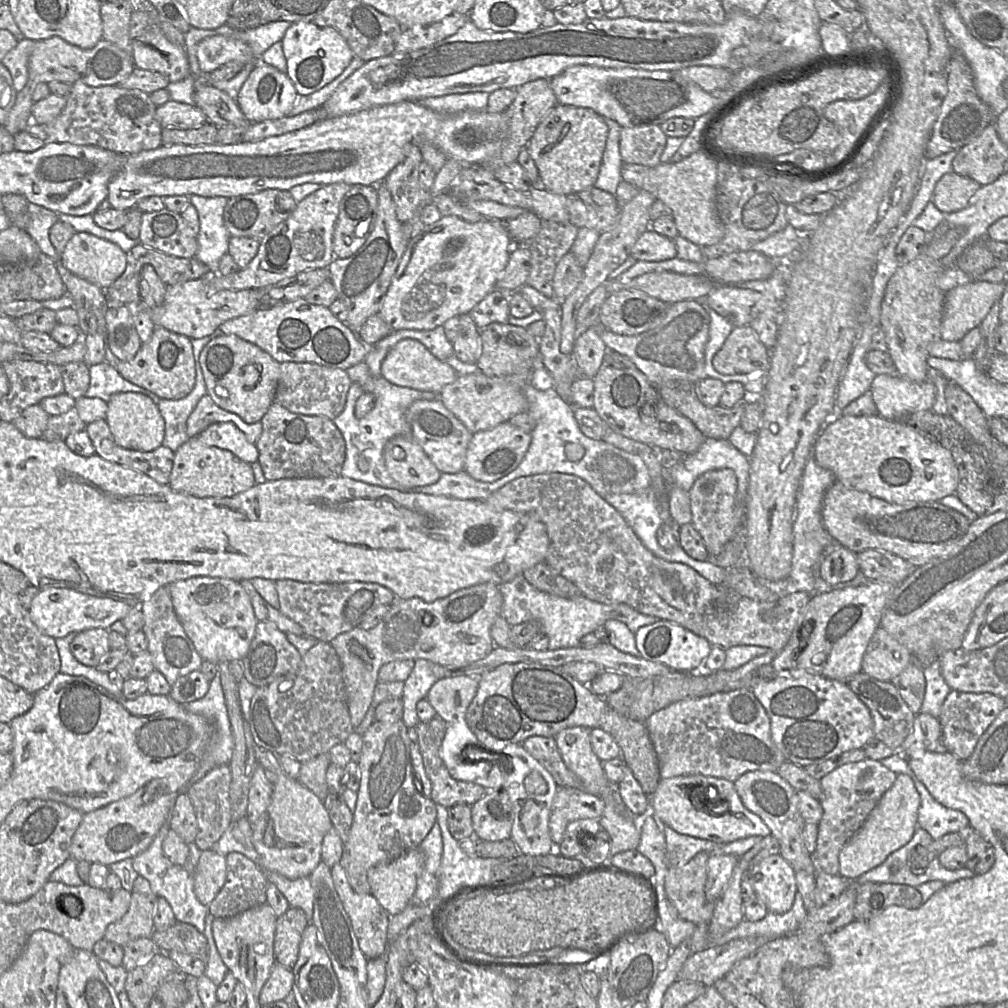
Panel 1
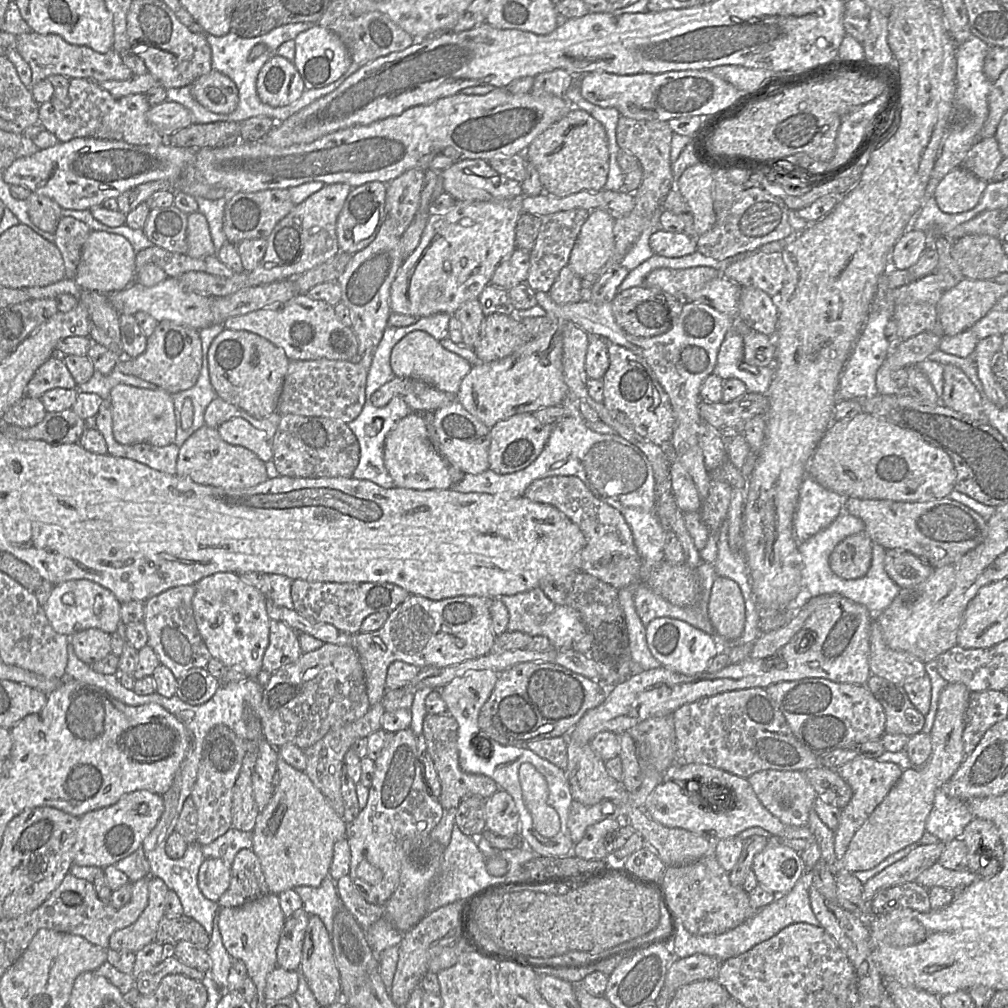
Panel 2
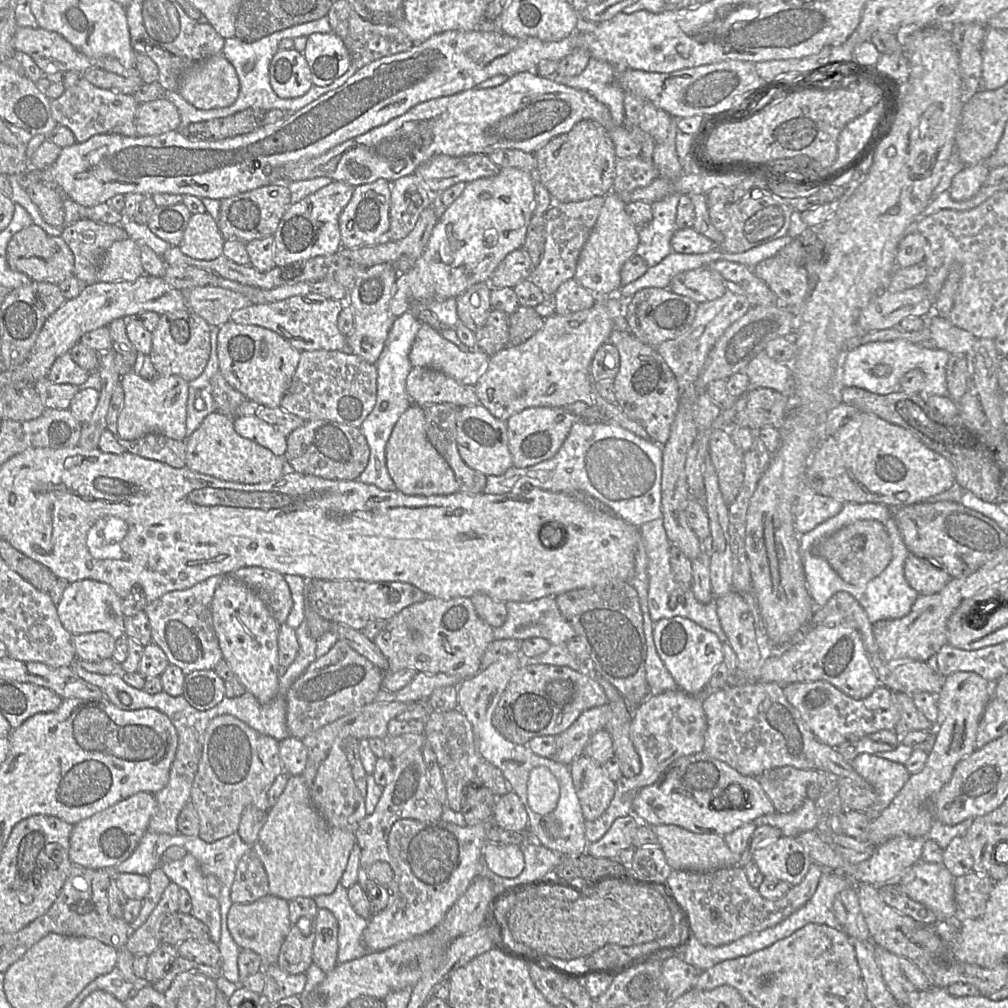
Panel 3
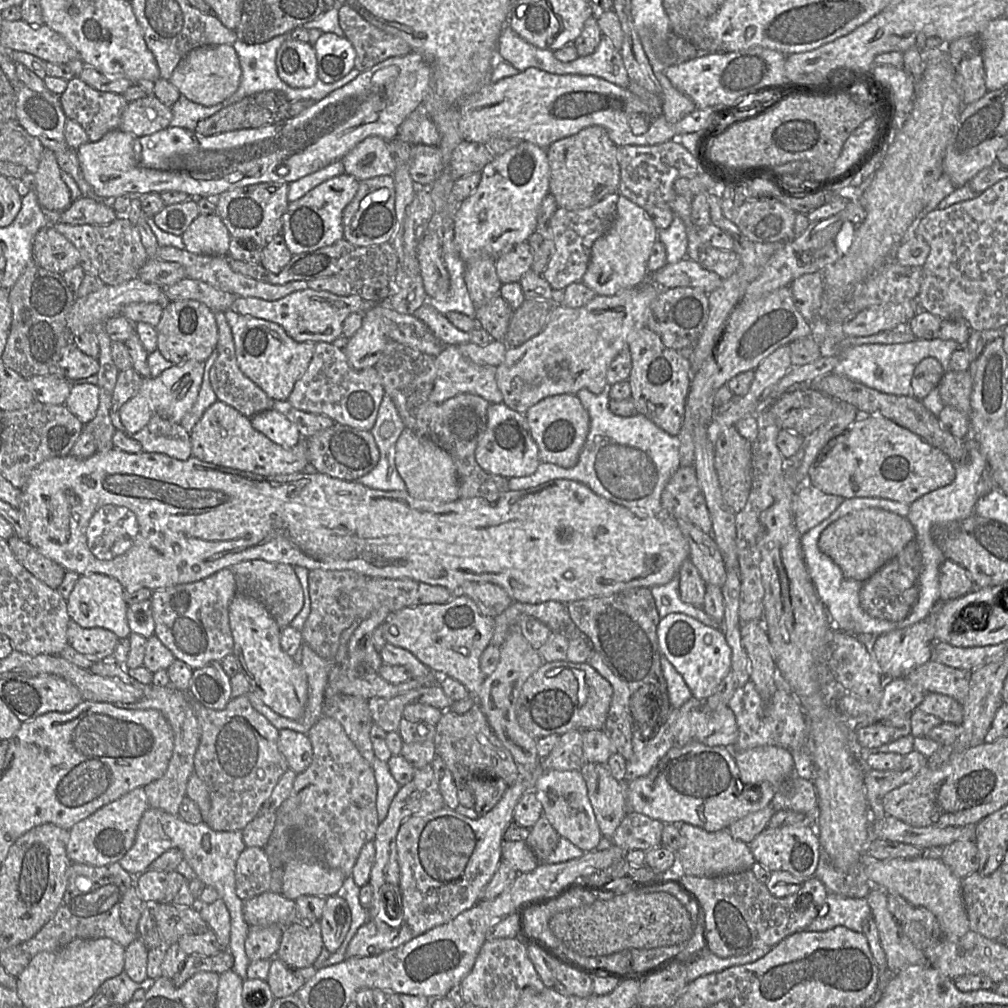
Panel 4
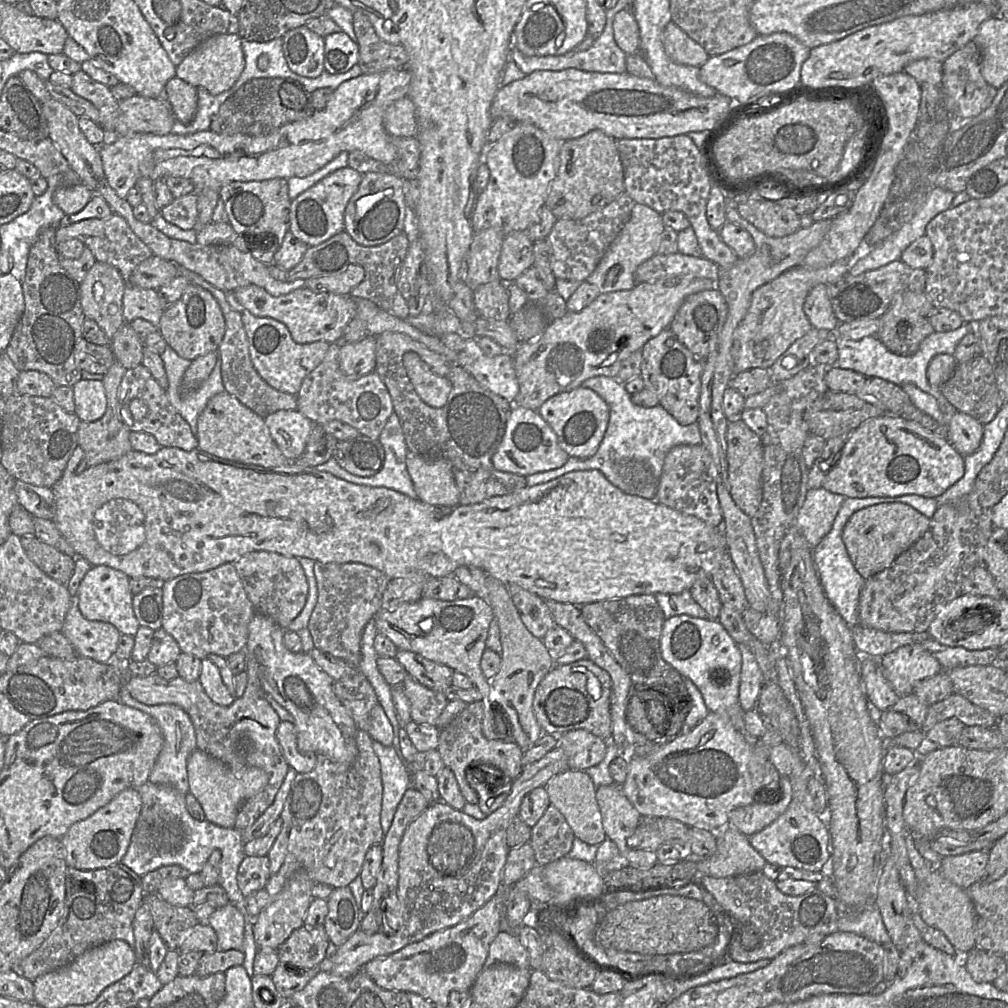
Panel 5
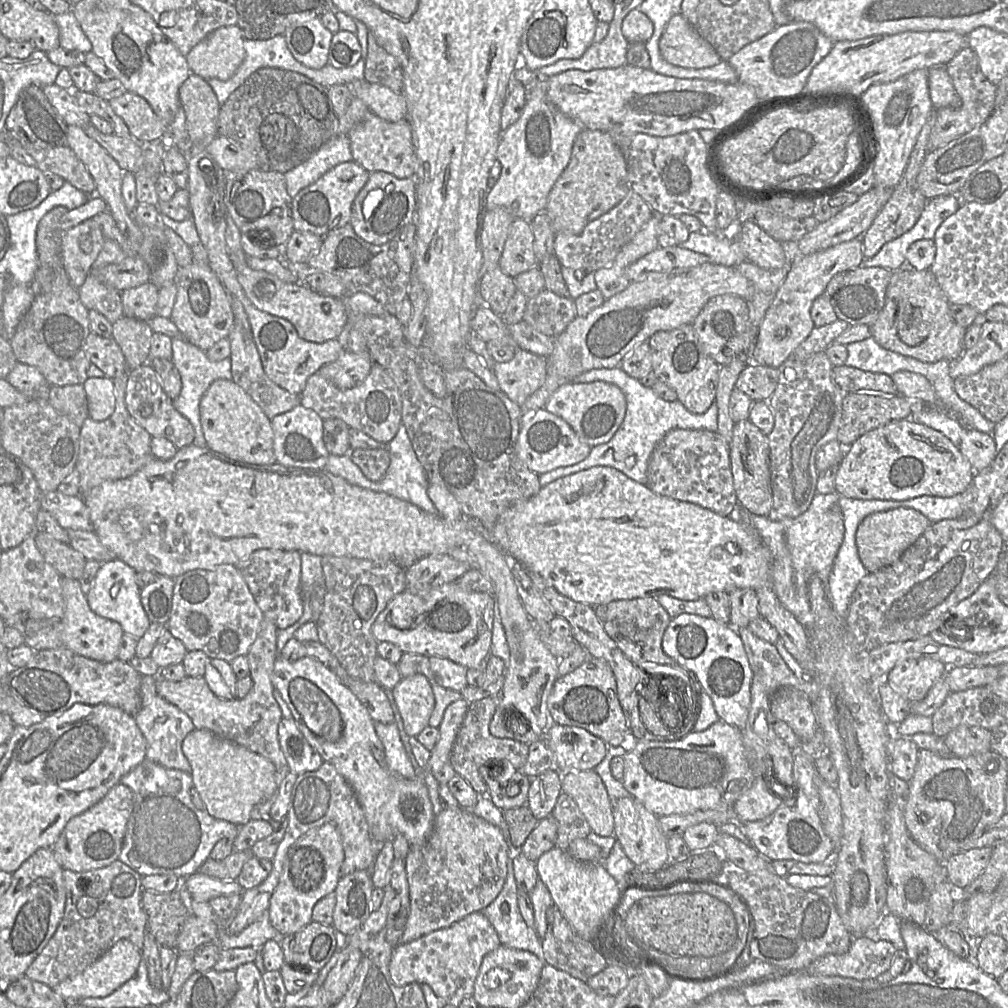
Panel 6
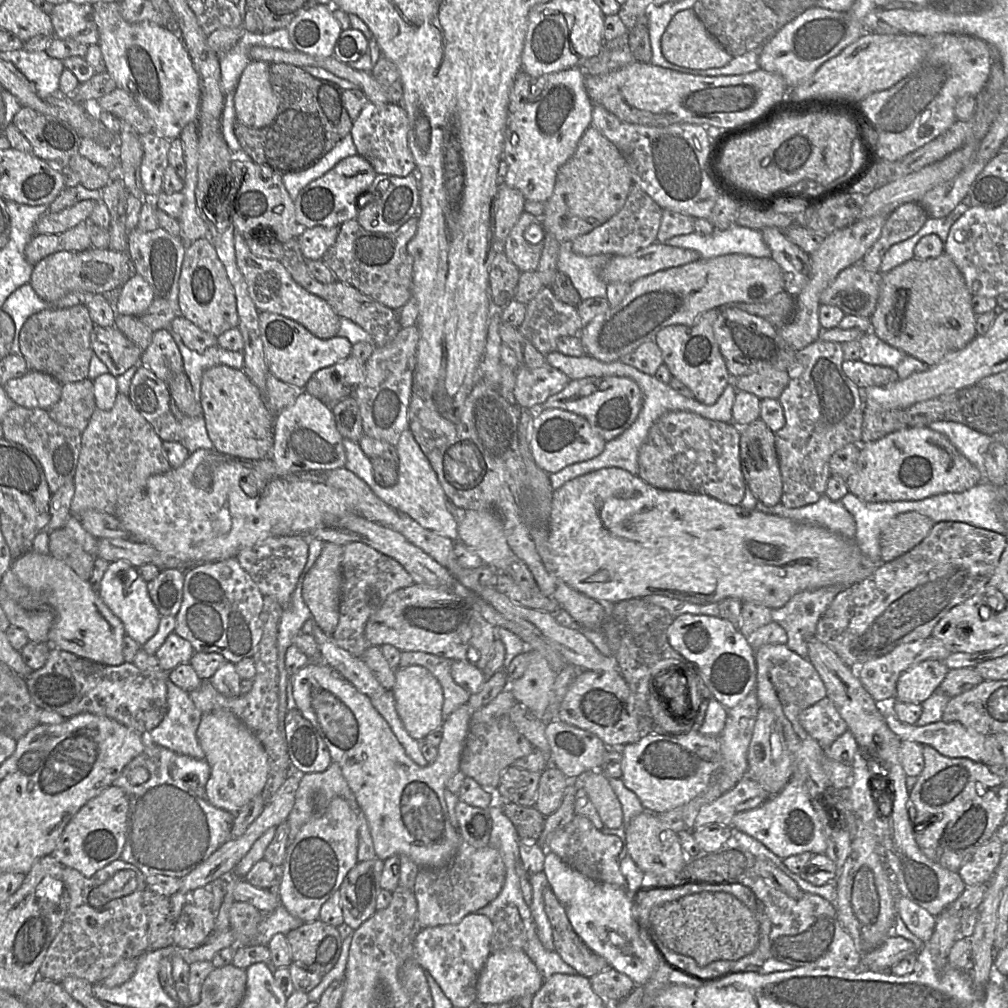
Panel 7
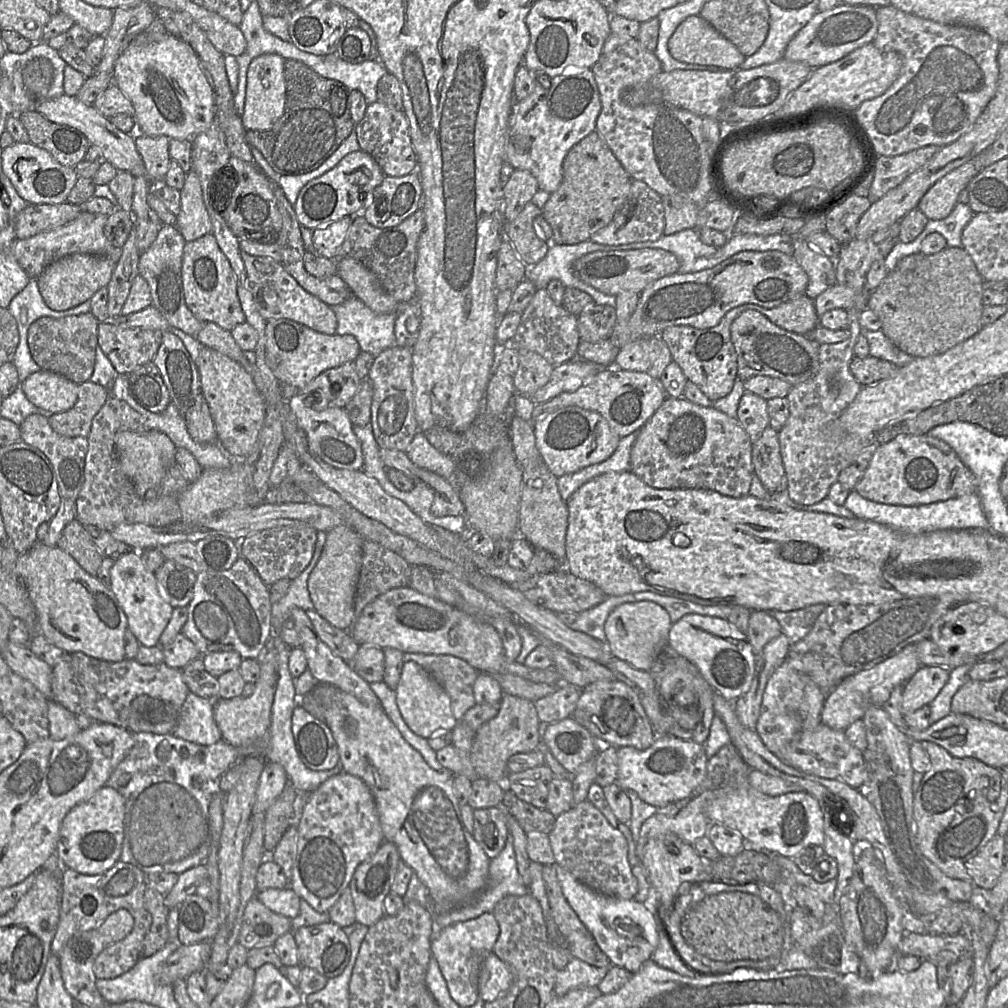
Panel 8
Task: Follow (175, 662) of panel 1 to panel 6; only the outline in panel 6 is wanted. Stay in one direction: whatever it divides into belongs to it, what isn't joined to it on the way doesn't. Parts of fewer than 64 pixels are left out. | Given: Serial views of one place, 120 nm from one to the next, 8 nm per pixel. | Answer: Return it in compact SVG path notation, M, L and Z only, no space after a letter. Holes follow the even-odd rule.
M221 564L213 570L190 570L175 578L171 615L165 625L175 638L183 642L187 651L199 650L210 658L223 659L230 663L238 656L247 655L263 618L261 609L236 566Z

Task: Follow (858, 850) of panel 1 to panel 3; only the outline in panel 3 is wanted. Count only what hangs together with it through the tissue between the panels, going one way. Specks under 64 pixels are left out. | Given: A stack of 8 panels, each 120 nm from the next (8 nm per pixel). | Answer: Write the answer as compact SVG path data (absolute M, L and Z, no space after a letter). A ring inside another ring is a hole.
M955 672L944 679L937 701L939 730L925 766L920 772L910 775L890 805L871 821L866 842L878 847L895 836L928 837L934 820L936 797L951 779L956 765L976 750L979 722L992 697L993 685L974 672Z

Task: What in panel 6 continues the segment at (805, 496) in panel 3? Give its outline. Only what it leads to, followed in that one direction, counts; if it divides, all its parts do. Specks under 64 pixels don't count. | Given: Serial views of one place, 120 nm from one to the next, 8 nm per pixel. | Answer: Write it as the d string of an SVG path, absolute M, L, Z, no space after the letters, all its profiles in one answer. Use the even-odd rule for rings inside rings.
M836 492L816 493L803 514L782 521L771 521L767 516L750 514L752 525L771 553L772 587L781 603L807 631L813 624L808 593L809 579L818 577L826 587L826 581L844 539L845 528L839 498L840 495Z

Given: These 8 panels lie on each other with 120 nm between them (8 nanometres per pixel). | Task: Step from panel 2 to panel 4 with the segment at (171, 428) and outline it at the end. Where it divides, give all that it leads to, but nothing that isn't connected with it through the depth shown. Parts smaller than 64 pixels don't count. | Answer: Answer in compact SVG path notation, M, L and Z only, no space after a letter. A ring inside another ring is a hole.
M188 362L172 366L157 377L144 378L136 396L126 402L120 410L120 421L125 433L134 434L142 430L153 415L181 424L195 405L203 382L205 363Z

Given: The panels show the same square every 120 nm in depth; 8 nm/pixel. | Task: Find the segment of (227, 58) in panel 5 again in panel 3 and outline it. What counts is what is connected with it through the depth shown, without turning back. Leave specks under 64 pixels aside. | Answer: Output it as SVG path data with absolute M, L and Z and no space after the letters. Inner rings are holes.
M219 53L189 67L177 91L196 108L209 110L232 105L239 96L240 82L234 66Z

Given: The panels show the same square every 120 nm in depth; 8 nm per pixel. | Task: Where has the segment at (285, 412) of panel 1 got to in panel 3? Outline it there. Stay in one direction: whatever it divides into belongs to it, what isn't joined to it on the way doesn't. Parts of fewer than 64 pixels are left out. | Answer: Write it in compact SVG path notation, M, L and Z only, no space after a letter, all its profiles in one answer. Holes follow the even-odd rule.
M313 420L287 437L285 460L291 472L327 480L358 480L369 462L370 449L365 436L356 428L332 420Z

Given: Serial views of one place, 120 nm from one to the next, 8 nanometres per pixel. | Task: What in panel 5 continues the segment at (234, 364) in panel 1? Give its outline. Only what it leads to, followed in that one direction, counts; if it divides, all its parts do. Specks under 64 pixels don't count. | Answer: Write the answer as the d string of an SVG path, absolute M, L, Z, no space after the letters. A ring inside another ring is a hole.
M226 292L225 295L229 306L241 315L250 357L259 375L274 389L297 396L304 379L325 358L329 343L317 341L309 344L298 344L293 340L288 328L283 323L273 318L261 318L252 315L237 301L234 292Z

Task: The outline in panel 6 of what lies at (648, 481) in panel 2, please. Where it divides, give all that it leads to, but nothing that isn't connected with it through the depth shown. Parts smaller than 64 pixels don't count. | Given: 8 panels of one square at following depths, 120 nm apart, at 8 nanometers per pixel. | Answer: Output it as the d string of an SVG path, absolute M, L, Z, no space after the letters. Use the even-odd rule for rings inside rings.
M620 366L611 369L592 369L580 374L573 380L574 383L594 381L603 381L616 385L623 392L626 399L626 413L623 422L608 442L592 447L589 455L581 462L559 467L539 475L539 482L542 487L559 478L594 466L615 468L630 479L646 484L649 458L656 445L669 431L674 429L717 431L718 407L715 401L705 413L691 413L678 400L668 402L659 398L651 388L643 386L638 379L629 376Z

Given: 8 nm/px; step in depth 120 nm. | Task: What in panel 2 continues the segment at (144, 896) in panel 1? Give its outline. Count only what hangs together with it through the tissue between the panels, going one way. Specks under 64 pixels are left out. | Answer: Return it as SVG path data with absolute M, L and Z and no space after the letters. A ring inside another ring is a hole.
M150 877L147 906L134 923L110 936L109 949L137 952L154 942L158 924L165 917L165 898L168 892L169 888L163 880Z

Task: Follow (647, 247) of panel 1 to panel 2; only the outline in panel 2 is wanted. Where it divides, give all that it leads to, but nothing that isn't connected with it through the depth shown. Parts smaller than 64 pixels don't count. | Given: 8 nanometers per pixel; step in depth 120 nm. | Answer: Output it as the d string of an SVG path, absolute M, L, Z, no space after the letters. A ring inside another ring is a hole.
M662 229L656 231L649 239L654 255L680 258L697 251L697 242L684 232L672 233Z

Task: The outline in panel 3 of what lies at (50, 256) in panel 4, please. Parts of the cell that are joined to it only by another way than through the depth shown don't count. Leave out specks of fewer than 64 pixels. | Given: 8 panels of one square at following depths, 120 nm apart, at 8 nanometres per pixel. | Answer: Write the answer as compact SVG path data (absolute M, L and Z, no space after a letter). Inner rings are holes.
M32 224L17 232L7 246L7 262L12 270L25 274L31 281L59 285L73 275L74 256L61 237L48 235L41 227Z

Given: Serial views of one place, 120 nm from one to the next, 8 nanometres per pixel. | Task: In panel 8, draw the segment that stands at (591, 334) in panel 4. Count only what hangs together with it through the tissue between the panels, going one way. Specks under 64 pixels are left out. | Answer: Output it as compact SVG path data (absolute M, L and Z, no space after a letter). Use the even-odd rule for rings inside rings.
M777 250L741 251L713 268L694 273L674 273L652 282L639 293L636 309L628 321L617 321L609 340L621 348L642 338L660 336L670 326L708 329L719 324L725 314L737 306L751 303L773 308L803 295L807 284L808 276L793 256Z

